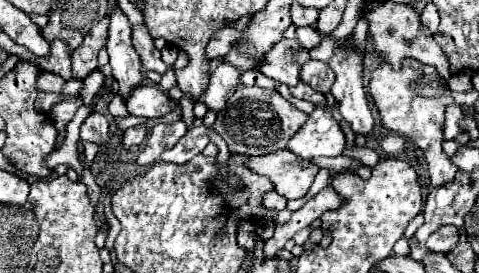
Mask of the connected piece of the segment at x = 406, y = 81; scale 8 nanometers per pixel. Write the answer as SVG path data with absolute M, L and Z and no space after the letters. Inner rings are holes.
M405 59L399 71L393 71L387 65L387 75L381 77L381 65L371 73L369 81L369 95L373 97L381 116L381 123L389 131L397 135L405 135L417 147L423 149L427 165L429 165L429 179L431 187L439 187L445 181L451 181L457 173L453 167L451 157L443 151L443 123L445 123L445 109L449 105L449 85L445 79L437 75L437 69L423 65L415 59Z

